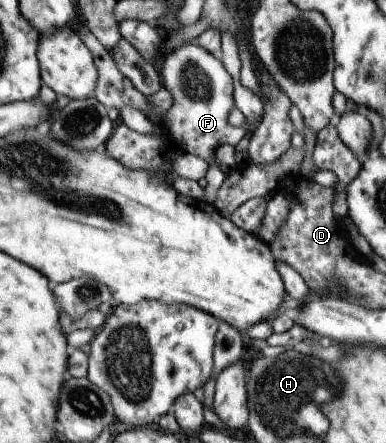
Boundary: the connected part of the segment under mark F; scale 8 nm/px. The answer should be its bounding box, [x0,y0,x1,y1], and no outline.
[159,42,249,204]

